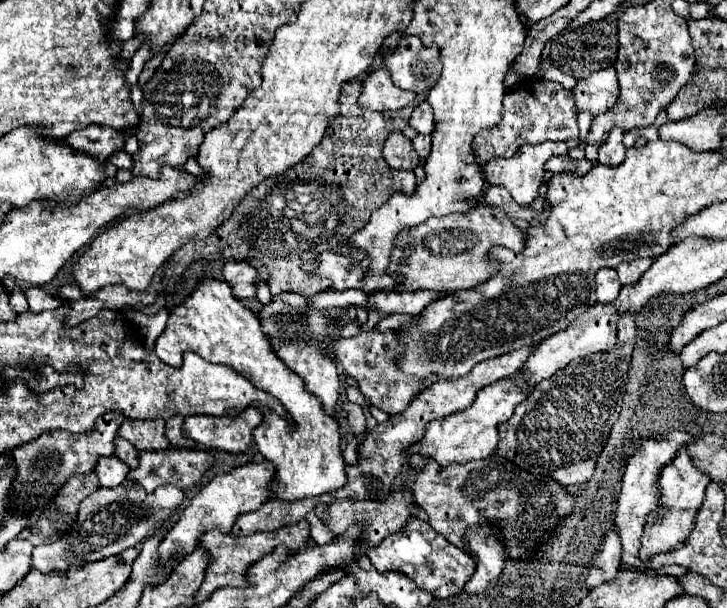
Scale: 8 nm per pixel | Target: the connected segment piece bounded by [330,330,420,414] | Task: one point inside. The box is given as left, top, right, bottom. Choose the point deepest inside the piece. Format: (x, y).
(369, 357)

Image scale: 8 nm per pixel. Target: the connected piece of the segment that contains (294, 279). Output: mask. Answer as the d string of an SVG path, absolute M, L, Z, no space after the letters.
M350 82L350 84L344 86L344 90L342 90L342 94L340 94L340 108L342 108L342 114L334 118L334 122L326 128L322 142L320 142L300 164L296 164L296 166L292 166L288 172L280 174L272 186L256 186L248 196L242 198L242 202L240 202L240 204L236 206L236 210L232 212L232 216L230 216L224 224L220 224L220 226L216 228L216 232L214 232L210 238L200 240L200 242L190 242L190 244L186 244L184 248L180 248L180 250L160 268L160 272L158 272L158 276L156 276L156 280L154 280L154 284L152 284L150 290L146 290L146 292L152 292L152 294L174 292L174 290L176 290L176 284L182 280L184 270L186 270L192 262L196 262L196 260L228 262L228 260L248 260L248 258L258 258L258 260L262 260L262 262L268 266L268 270L270 270L270 284L268 284L268 286L270 286L270 292L272 292L274 296L276 296L276 294L282 294L282 292L300 292L302 296L312 296L312 294L316 294L316 292L326 292L326 290L330 290L330 280L324 280L324 278L320 278L320 276L316 276L316 274L304 272L304 270L302 270L302 262L316 260L316 256L320 256L320 252L324 252L324 250L328 250L328 248L336 248L336 252L340 252L340 246L338 246L338 244L340 244L340 242L344 244L344 240L348 240L348 236L352 236L352 232L358 232L360 228L364 228L364 224L368 222L368 216L370 216L376 208L380 208L380 204L384 204L384 200L388 200L388 196L392 196L392 192L402 190L402 192L412 194L412 188L416 188L416 176L414 176L414 172L404 172L404 170L398 172L398 170L392 170L392 168L386 164L386 160L382 158L382 146L384 146L386 138L388 138L394 130L400 130L402 126L408 124L408 114L404 114L404 112L372 112L372 110L360 108L360 104L358 104L360 88L362 88L360 82Z

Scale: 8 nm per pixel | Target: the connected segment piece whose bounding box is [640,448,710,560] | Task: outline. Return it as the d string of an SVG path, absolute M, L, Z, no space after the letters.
M680 448L678 456L662 468L658 484L660 484L658 512L656 514L648 514L648 518L646 518L644 534L642 534L642 548L640 548L640 558L642 560L650 560L656 554L664 554L664 552L676 550L688 540L688 536L690 536L690 532L694 528L696 512L702 508L704 490L710 484L710 476L700 472L692 464L686 448Z

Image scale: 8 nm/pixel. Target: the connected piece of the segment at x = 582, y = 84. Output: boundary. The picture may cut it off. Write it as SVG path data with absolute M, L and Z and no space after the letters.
M606 68L592 72L588 78L580 80L578 86L574 88L574 98L576 98L576 108L578 112L590 112L592 116L606 112L616 104L620 88L616 80L616 70Z

